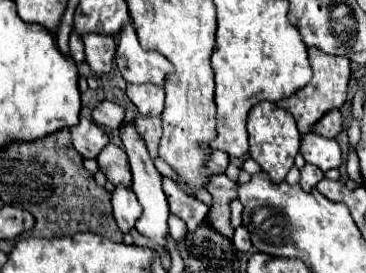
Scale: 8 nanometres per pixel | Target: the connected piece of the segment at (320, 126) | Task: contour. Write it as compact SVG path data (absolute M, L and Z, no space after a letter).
M330 109L318 123L312 125L310 133L316 133L328 138L335 138L342 131L342 115L338 109Z

